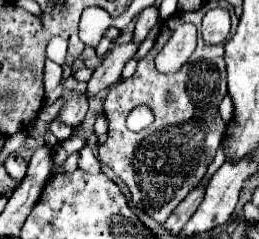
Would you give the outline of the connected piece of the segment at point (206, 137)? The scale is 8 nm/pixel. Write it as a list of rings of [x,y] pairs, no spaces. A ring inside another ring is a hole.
[[[166,22],[162,24],[160,34],[150,54],[138,60],[134,76],[108,88],[102,106],[110,128],[106,142],[98,148],[98,160],[112,168],[114,174],[128,186],[132,206],[144,210],[156,222],[164,222],[172,214],[172,210],[188,196],[192,188],[196,188],[206,174],[206,168],[212,164],[226,130],[226,122],[218,114],[218,104],[228,94],[224,44],[210,46],[200,38],[198,48],[184,68],[174,74],[162,74],[156,70],[154,58],[156,50],[160,50],[169,38]],[[140,104],[150,106],[156,120],[142,132],[132,132],[126,128],[126,116]],[[194,122],[200,122],[202,126],[192,126]]]

